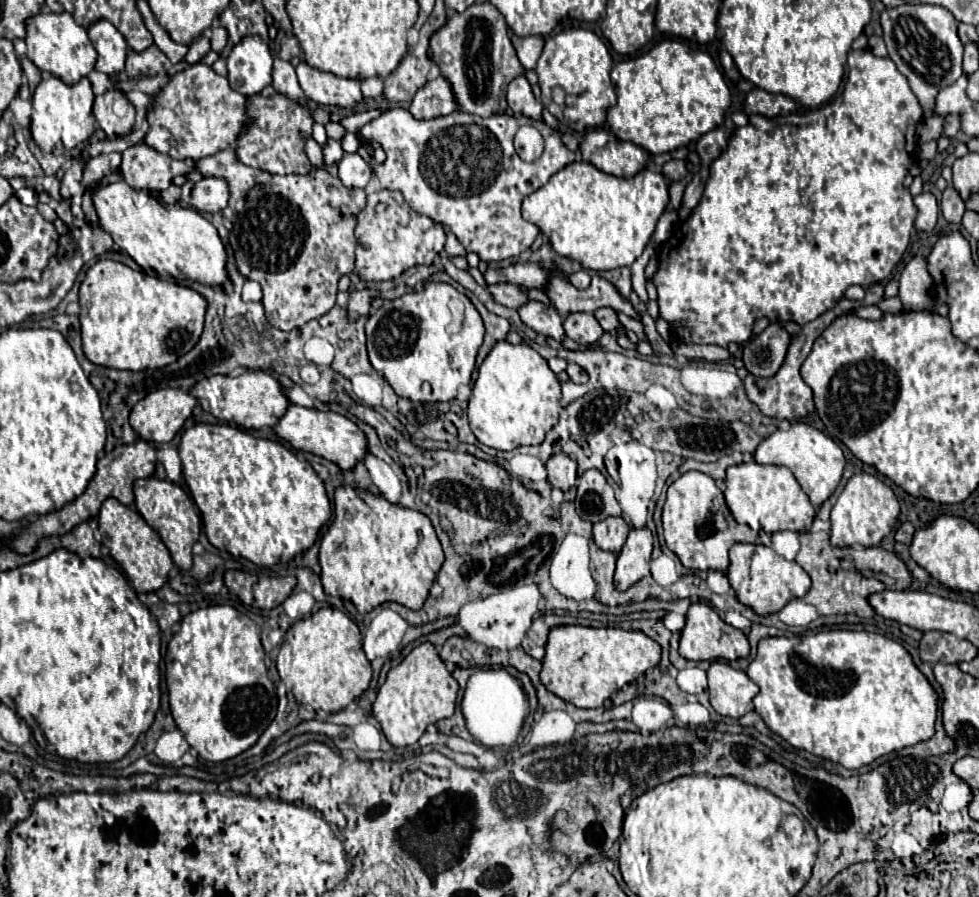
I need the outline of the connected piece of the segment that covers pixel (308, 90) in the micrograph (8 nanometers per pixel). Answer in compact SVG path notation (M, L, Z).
M307 62L297 66L299 84L309 100L319 106L343 106L353 108L363 96L359 88L359 80L341 78L331 72L321 72Z

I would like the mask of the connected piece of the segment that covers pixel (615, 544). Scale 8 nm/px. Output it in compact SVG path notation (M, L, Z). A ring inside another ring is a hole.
M609 516L597 524L593 524L593 540L601 550L611 550L615 554L619 554L619 550L623 548L627 534L629 534L629 526L621 516Z

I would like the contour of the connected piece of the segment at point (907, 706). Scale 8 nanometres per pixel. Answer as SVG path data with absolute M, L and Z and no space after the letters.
M828 629L795 638L761 638L747 676L761 688L753 698L755 712L791 746L819 758L837 760L845 768L869 766L879 756L935 736L941 696L915 666L911 654L897 642L866 630Z

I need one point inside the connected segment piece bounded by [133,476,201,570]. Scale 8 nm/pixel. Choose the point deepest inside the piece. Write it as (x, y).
(165, 506)

